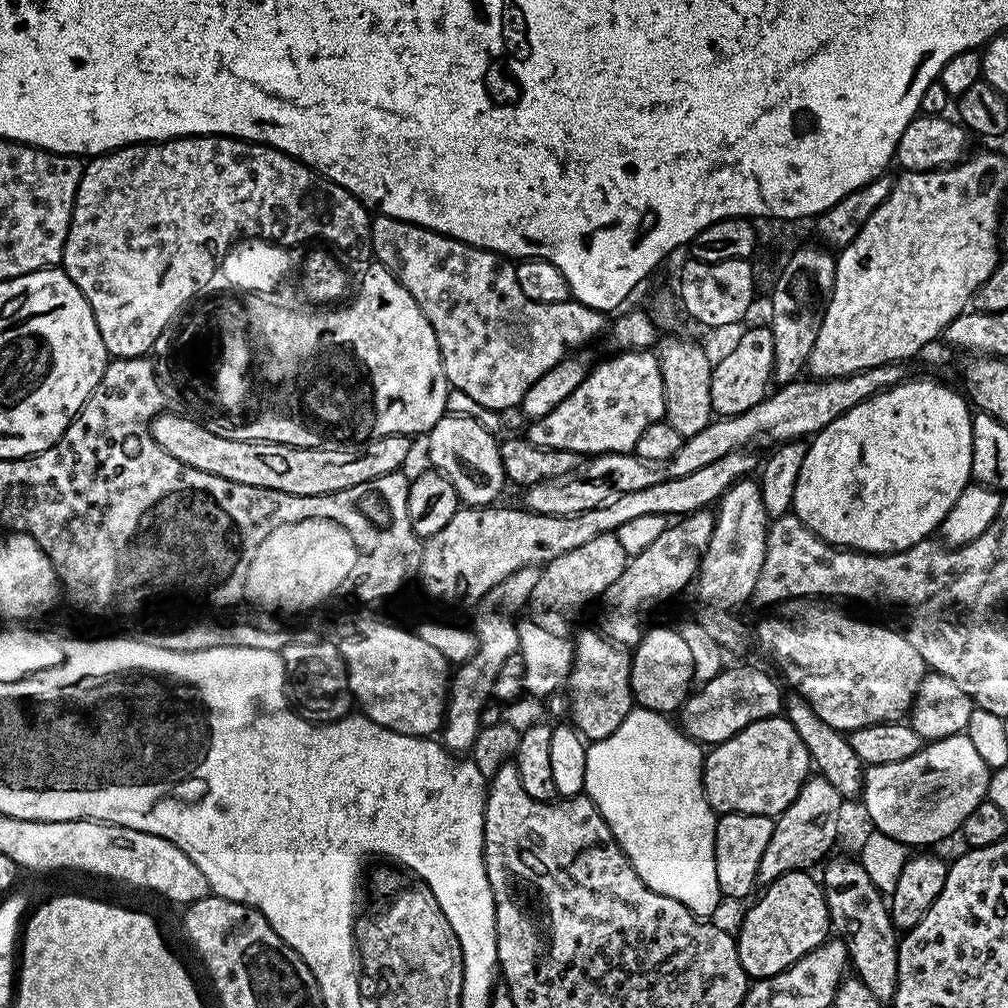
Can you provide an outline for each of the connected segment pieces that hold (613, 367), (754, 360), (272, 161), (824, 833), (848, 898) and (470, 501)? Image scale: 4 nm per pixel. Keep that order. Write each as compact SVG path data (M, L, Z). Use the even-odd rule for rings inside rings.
M640 350L635 353L636 362L624 362L620 354L612 354L609 360L589 371L588 377L578 386L570 398L558 402L550 414L540 420L531 421L527 426L526 439L539 448L557 448L570 450L581 454L599 454L601 452L631 453L638 442L638 438L645 432L647 426L664 419L665 387L662 386L662 370L660 357L655 351Z
M771 327L764 328L748 328L736 340L736 345L725 354L719 361L715 361L712 370L712 381L710 382L710 402L712 403L713 413L717 417L721 416L737 416L746 410L750 410L750 406L758 406L758 402L762 402L765 396L769 395L770 387L773 383L772 367L774 366L774 338L772 337Z
M182 136L164 138L159 142L127 144L125 148L116 148L112 152L104 153L103 156L91 157L84 164L84 173L78 182L78 190L74 198L70 230L66 234L62 267L64 273L74 282L74 286L82 290L94 314L94 322L98 322L98 334L102 334L102 342L106 346L109 357L134 358L153 351L155 339L163 328L175 321L185 311L189 302L197 299L196 292L202 291L211 282L212 275L217 275L218 265L228 249L241 238L260 237L280 245L287 240L299 244L312 242L316 240L315 236L318 236L322 240L332 241L331 247L341 248L350 259L368 262L373 259L371 233L372 216L359 198L335 184L334 181L324 179L320 173L313 172L308 165L287 156L285 152L279 152L276 148L268 147L267 144L253 144L250 140L237 140L230 136Z
M813 774L808 777L802 790L798 790L798 798L794 798L794 802L786 806L781 816L775 817L774 834L770 834L770 843L762 853L762 862L758 862L757 885L770 885L790 871L812 870L816 863L819 865L832 852L831 849L837 847L837 821L841 799L840 791L830 786L824 776Z
M841 856L831 857L824 865L820 882L829 908L830 924L837 937L843 941L848 950L851 967L857 979L874 994L881 1004L891 1003L897 988L897 950L899 948L898 930L893 926L892 915L883 894L870 880L862 864L855 859Z
M446 414L438 423L426 433L428 440L428 460L433 469L442 473L454 486L458 494L461 505L474 508L483 508L497 503L500 491L506 485L504 467L500 457L500 440L492 437L492 432L480 420L475 420L472 416L452 416Z

